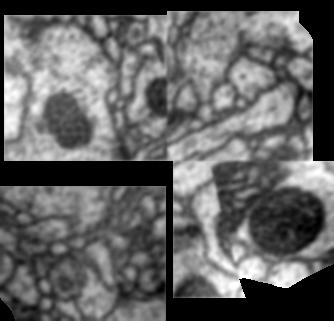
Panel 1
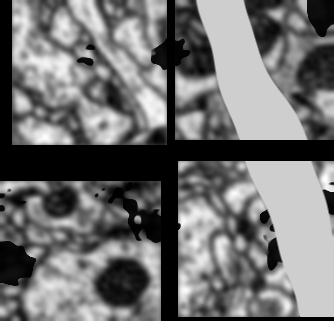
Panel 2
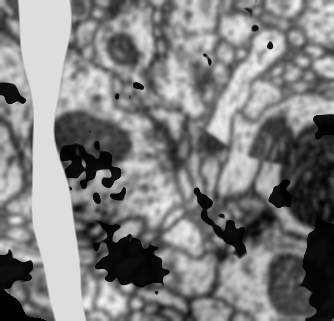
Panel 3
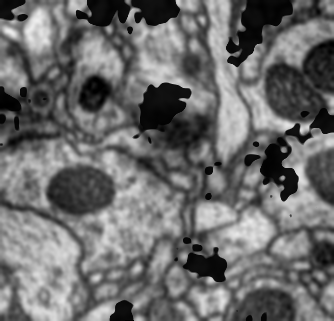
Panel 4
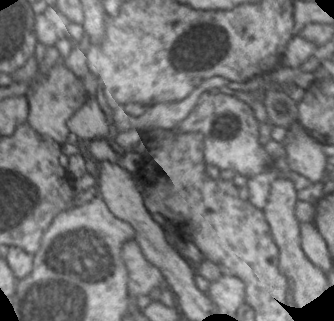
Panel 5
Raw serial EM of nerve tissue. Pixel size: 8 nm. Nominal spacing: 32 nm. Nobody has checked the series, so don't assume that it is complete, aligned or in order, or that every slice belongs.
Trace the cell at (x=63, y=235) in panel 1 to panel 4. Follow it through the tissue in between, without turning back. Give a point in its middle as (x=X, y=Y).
(x=164, y=256)

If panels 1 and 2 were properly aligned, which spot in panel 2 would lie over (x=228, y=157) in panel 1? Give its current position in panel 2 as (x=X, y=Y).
(x=129, y=40)

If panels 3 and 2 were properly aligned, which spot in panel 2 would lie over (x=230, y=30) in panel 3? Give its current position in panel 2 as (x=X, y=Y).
(x=64, y=35)

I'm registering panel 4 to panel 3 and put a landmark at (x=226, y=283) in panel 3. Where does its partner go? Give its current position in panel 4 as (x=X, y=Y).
(x=281, y=216)

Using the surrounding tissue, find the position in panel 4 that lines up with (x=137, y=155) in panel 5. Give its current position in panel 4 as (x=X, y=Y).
(x=188, y=156)

